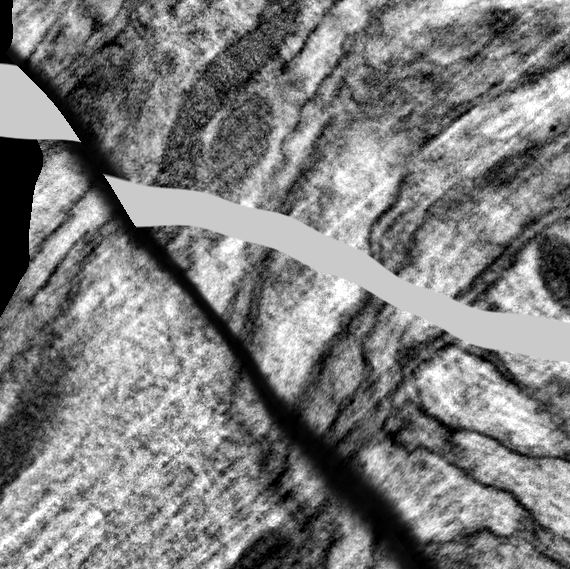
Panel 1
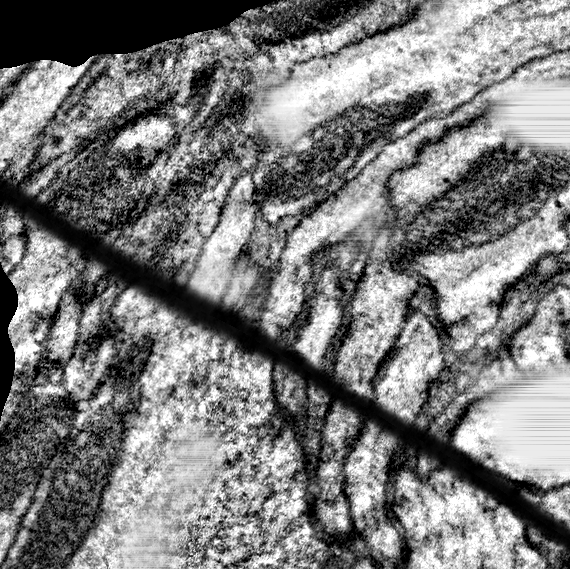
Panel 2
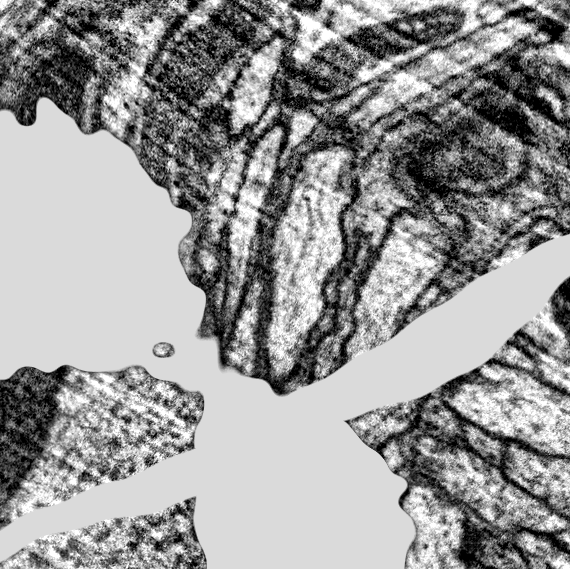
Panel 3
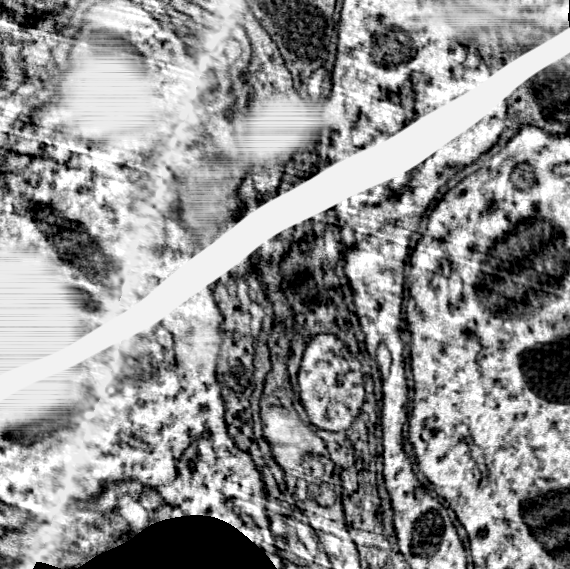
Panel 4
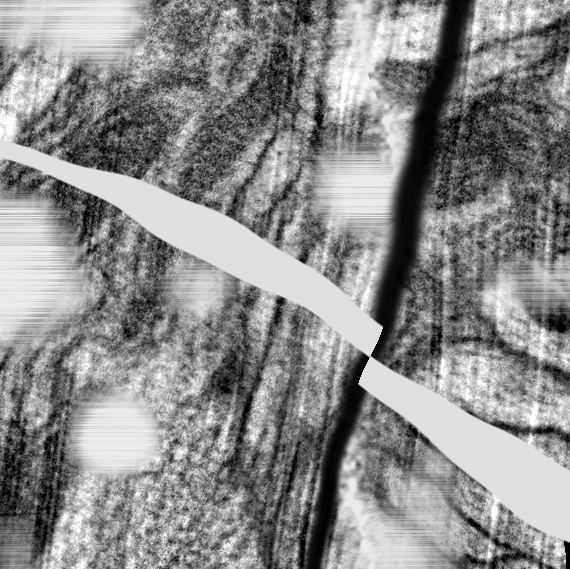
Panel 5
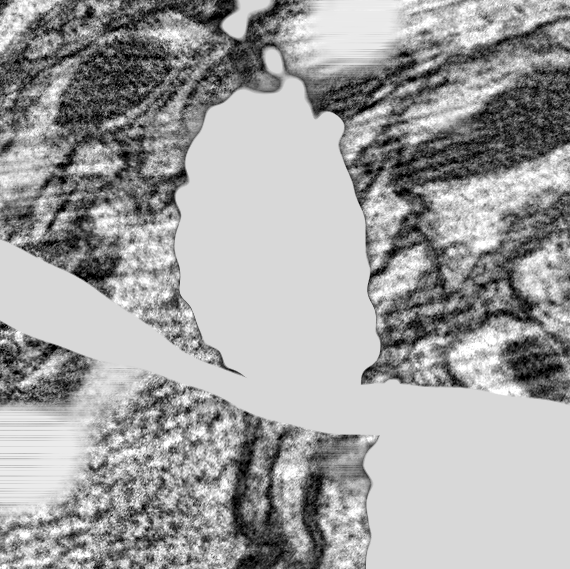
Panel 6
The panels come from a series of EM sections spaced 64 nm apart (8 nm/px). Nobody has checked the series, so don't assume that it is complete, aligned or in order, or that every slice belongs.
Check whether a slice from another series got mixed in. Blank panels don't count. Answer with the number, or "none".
4

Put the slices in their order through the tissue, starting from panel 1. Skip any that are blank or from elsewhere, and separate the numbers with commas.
1, 3, 5, 2, 6

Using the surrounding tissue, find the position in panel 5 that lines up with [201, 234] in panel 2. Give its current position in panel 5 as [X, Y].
[233, 183]

